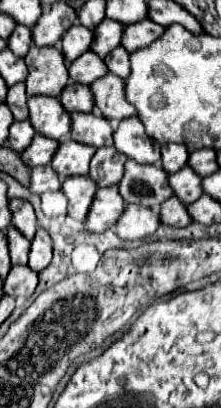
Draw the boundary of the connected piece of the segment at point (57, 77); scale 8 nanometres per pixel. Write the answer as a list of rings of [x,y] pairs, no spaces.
[[[32,45],[28,55],[24,57],[28,65],[28,79],[26,79],[26,91],[28,95],[50,95],[60,97],[64,91],[64,85],[68,85],[68,65],[64,61],[64,53],[60,53],[60,47],[38,47]]]

